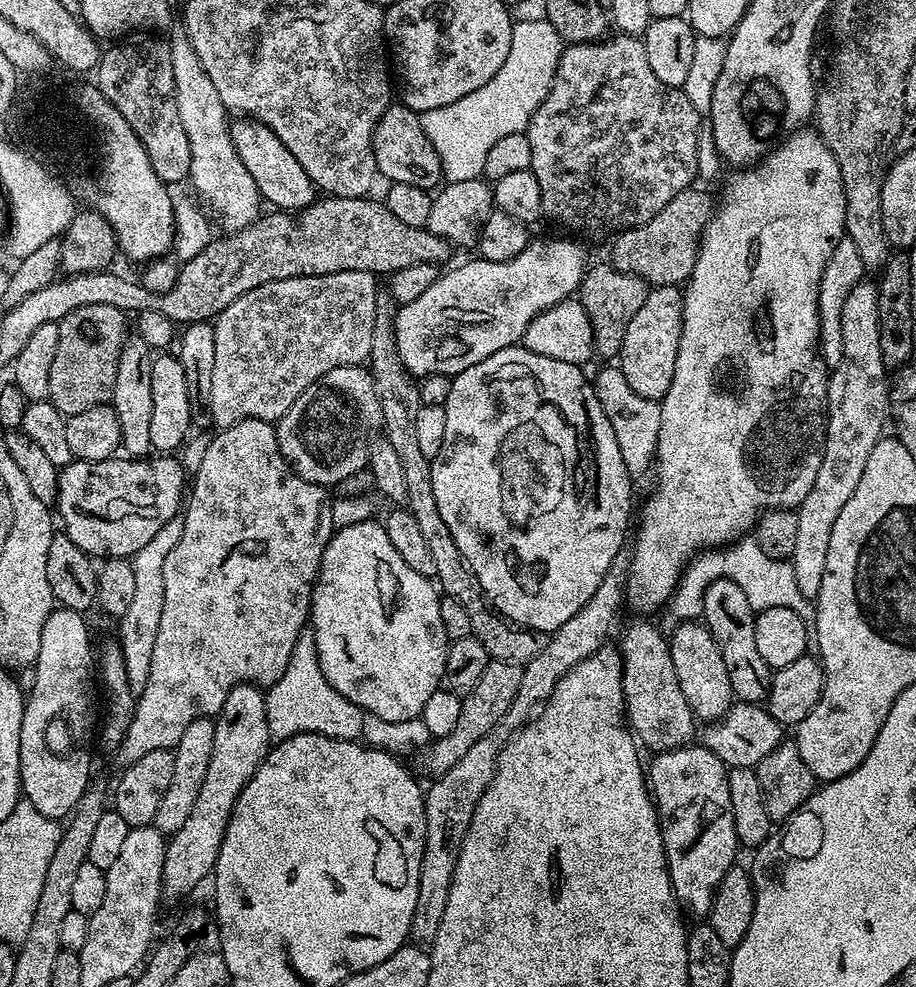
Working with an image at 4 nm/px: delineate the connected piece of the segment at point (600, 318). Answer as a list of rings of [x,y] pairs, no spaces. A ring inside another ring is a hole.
[[[611,262],[596,264],[587,269],[584,280],[578,289],[578,299],[586,310],[592,323],[592,332],[596,335],[595,355],[619,357],[622,338],[626,338],[626,326],[630,326],[630,318],[638,314],[642,302],[646,302],[649,285],[634,274],[626,274],[618,270]]]

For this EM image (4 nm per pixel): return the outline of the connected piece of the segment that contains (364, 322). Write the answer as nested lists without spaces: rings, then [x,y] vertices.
[[[339,272],[338,274],[322,274],[321,276],[299,276],[278,282],[266,282],[266,286],[258,286],[254,290],[242,294],[242,298],[230,302],[230,306],[226,306],[226,310],[222,310],[222,314],[217,316],[212,324],[214,330],[214,374],[210,374],[210,414],[213,425],[217,429],[222,429],[234,426],[243,420],[266,420],[269,422],[281,420],[286,414],[286,410],[290,410],[290,406],[294,406],[294,402],[298,402],[302,393],[314,382],[318,382],[318,378],[322,378],[322,374],[330,374],[330,370],[334,370],[338,366],[363,365],[370,354],[370,338],[374,335],[374,314],[376,313],[376,293],[378,291],[376,280],[377,277],[370,272]]]

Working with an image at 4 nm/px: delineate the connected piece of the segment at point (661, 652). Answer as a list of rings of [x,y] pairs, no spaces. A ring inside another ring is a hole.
[[[636,620],[625,630],[618,651],[624,661],[626,723],[637,741],[652,754],[691,745],[698,721],[692,715],[690,702],[686,702],[686,694],[682,694],[669,637],[663,636],[654,625]]]

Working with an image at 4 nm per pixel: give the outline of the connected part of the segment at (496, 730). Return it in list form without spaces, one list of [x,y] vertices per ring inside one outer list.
[[[621,550],[614,558],[614,562],[610,562],[610,570],[606,570],[606,574],[602,578],[602,586],[598,586],[598,590],[594,590],[594,594],[590,594],[590,602],[586,602],[586,606],[582,606],[582,610],[578,610],[578,614],[574,614],[574,618],[570,618],[570,622],[562,622],[562,626],[556,632],[549,635],[546,646],[542,646],[542,650],[538,650],[538,654],[534,654],[534,658],[530,658],[527,664],[523,665],[524,677],[522,678],[522,686],[518,686],[518,694],[514,694],[514,702],[510,702],[508,713],[486,735],[478,738],[478,742],[474,742],[474,746],[470,746],[470,750],[466,750],[465,756],[458,758],[458,762],[454,762],[454,766],[450,766],[450,770],[446,770],[446,774],[435,777],[431,781],[432,785],[427,785],[424,793],[426,838],[424,839],[422,866],[418,874],[418,902],[414,905],[414,918],[410,922],[410,936],[417,945],[431,945],[434,934],[438,934],[438,926],[442,923],[442,913],[446,911],[446,902],[450,899],[450,882],[454,882],[454,866],[458,866],[458,854],[462,850],[462,842],[470,830],[470,822],[474,818],[474,810],[478,806],[478,802],[482,798],[486,786],[490,786],[490,782],[494,778],[500,752],[505,744],[532,719],[540,705],[550,698],[554,686],[561,678],[578,661],[585,660],[600,648],[605,647],[607,640],[604,639],[607,638],[608,631],[611,630],[612,623],[615,622],[616,615],[620,612],[620,604],[622,608],[626,600],[629,563],[629,553]]]

